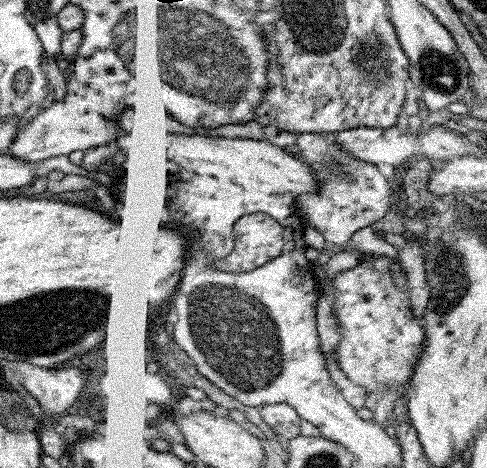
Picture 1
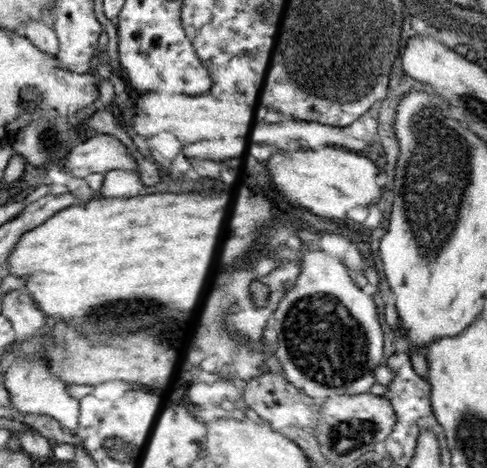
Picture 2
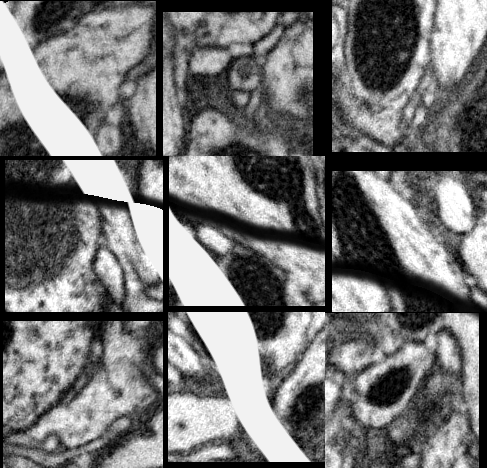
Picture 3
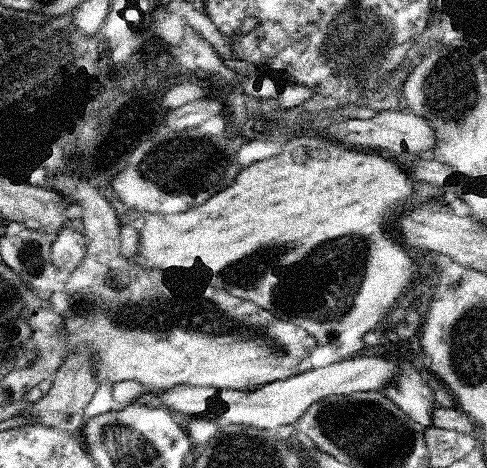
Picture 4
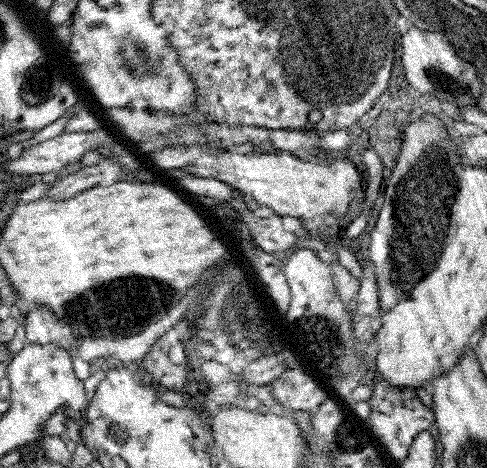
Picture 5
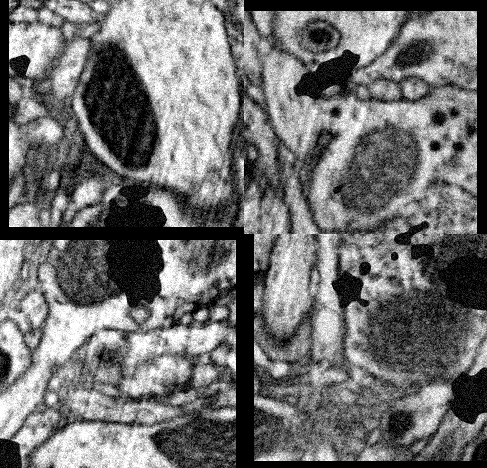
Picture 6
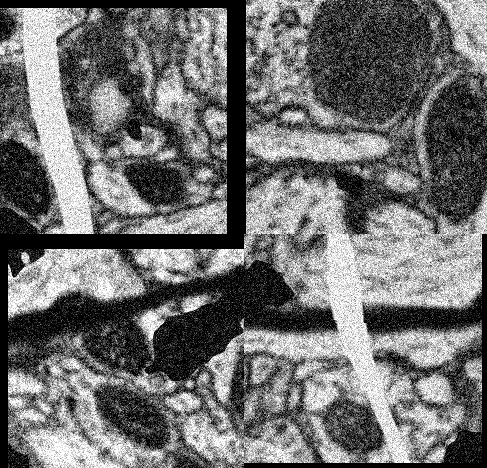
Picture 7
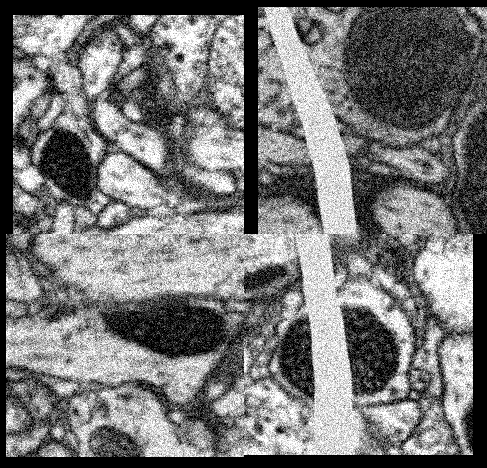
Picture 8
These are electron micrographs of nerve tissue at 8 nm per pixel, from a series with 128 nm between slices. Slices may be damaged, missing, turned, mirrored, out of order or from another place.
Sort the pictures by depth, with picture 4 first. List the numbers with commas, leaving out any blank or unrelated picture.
4, 3, 7, 8, 2, 5, 6, 1

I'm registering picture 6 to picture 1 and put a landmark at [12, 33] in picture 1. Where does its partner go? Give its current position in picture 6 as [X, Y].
[380, 27]

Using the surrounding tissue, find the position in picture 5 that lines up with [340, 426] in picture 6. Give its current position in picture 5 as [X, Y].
[419, 126]

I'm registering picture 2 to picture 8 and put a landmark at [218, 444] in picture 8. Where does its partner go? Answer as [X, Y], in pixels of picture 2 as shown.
[210, 435]

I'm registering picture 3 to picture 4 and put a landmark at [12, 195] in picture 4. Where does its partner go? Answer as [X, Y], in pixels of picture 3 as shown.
[338, 438]

